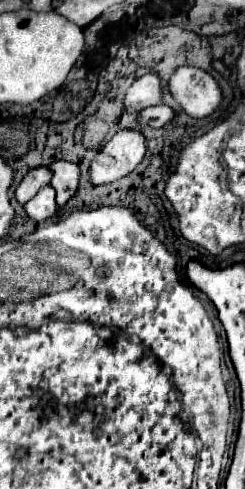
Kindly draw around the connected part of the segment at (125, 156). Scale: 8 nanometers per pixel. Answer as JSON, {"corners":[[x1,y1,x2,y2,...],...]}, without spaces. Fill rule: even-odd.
{"corners":[[119,130,89,164,89,182,93,186,115,182,127,176,145,156,145,136,137,130]]}

